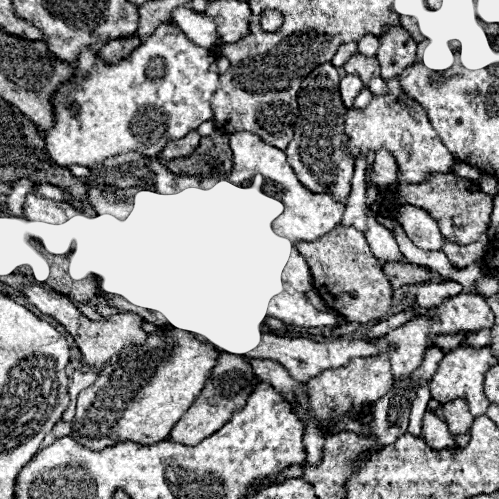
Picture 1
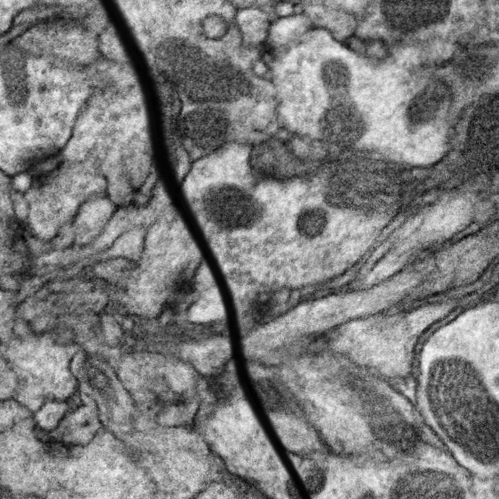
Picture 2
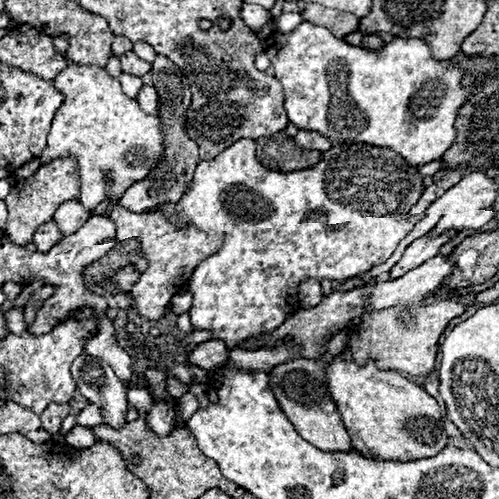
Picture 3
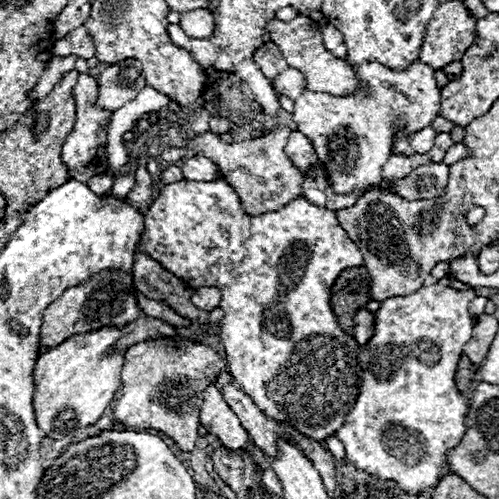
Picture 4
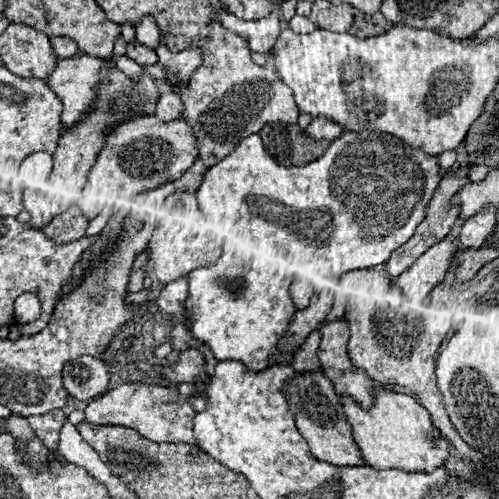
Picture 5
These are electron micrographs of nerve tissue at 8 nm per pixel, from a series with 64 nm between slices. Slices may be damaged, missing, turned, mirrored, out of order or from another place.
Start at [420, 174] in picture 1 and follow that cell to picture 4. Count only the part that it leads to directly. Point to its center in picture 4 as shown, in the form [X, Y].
[353, 136]

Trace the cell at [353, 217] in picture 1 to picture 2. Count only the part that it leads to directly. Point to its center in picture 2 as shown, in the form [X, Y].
[126, 217]

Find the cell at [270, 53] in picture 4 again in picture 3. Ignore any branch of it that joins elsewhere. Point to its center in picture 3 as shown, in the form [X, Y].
[48, 235]

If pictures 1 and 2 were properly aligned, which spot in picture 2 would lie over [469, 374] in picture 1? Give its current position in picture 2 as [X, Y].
[38, 370]

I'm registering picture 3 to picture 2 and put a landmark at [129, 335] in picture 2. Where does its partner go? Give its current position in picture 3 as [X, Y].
[131, 338]

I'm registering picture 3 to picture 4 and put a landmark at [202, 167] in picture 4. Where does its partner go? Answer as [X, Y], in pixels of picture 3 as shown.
[178, 296]

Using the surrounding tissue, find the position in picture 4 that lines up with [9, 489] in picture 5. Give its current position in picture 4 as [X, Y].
[12, 3]

